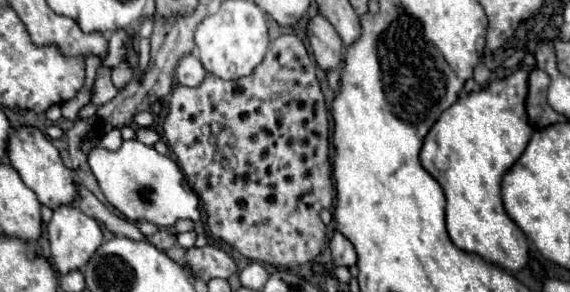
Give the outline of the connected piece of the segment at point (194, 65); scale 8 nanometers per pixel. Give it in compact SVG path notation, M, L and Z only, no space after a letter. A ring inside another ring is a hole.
M187 55L179 61L177 65L177 81L179 85L185 85L185 87L199 87L205 79L207 71L203 69L201 61L195 57L195 55Z

